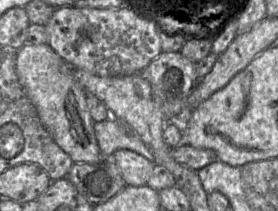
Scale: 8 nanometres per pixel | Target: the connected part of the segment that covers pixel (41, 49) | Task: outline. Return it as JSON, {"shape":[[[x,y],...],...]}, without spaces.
{"shape":[[[26,43],[16,51],[16,73],[41,122],[74,163],[96,163],[104,159],[95,136],[94,120],[87,107],[87,93],[74,77],[72,66],[48,43]]]}

